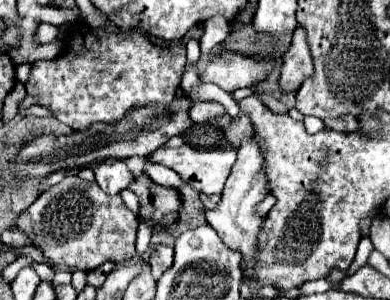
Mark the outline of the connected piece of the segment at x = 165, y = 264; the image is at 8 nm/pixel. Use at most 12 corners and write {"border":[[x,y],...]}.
{"border":[[155,245],[151,261],[153,277],[171,267],[173,247]]}

